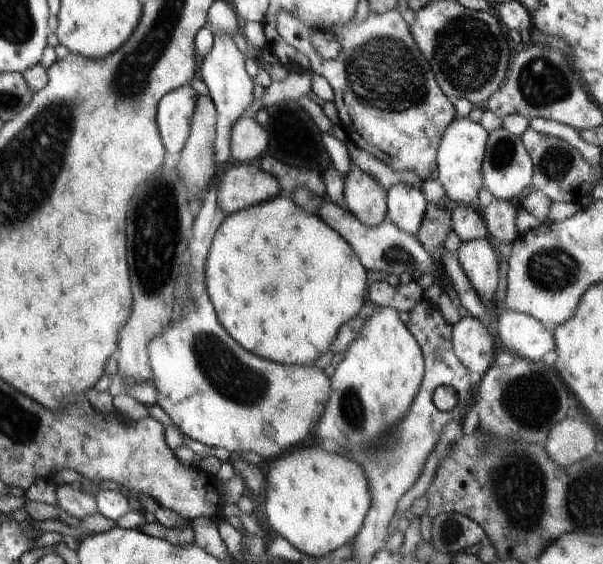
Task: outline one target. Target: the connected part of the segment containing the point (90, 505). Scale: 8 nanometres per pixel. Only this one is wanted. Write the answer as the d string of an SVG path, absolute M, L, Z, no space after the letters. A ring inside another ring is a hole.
M62 484L56 486L58 504L70 517L76 517L79 521L86 519L88 515L98 513L95 496L83 492L77 485Z

